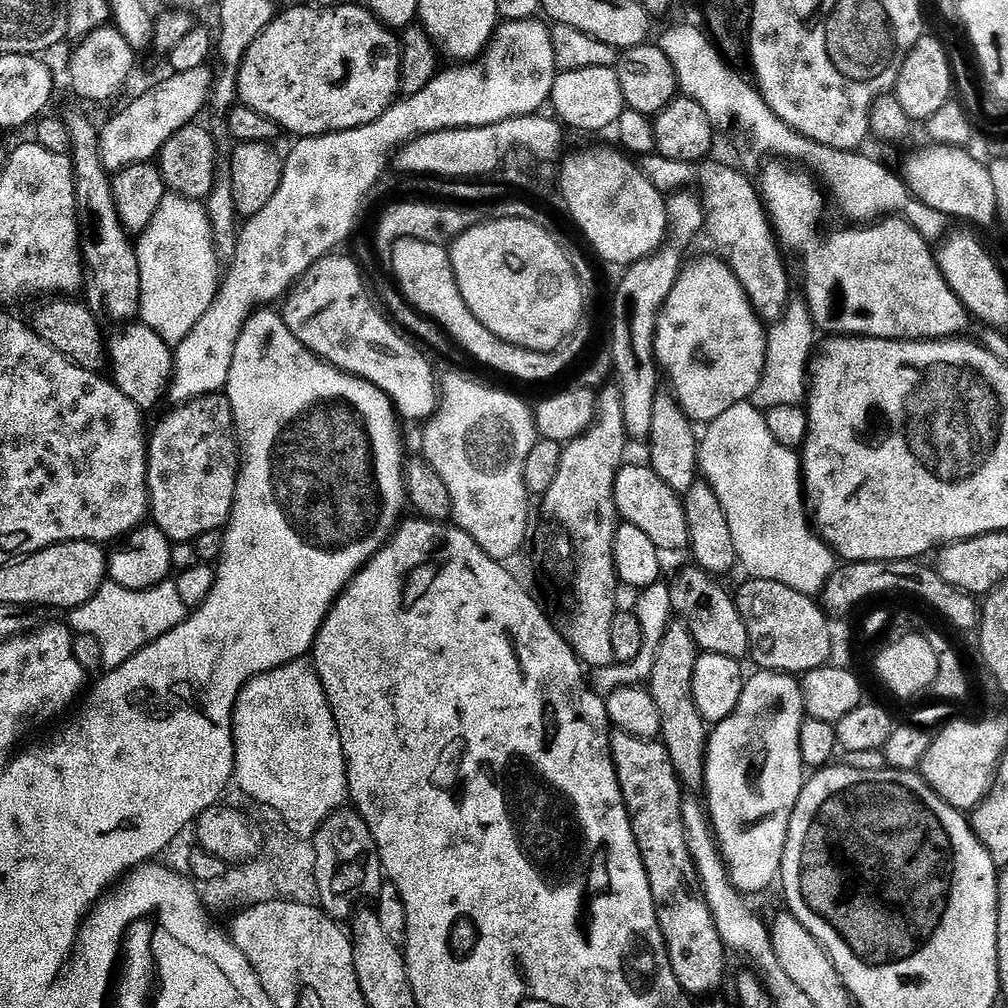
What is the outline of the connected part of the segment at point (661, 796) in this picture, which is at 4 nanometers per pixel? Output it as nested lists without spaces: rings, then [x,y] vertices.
[[[616,730],[611,733],[610,747],[612,765],[616,767],[616,777],[624,795],[624,804],[628,807],[632,833],[648,875],[658,926],[672,963],[672,969],[689,997],[697,998],[696,996],[702,995],[707,988],[716,987],[723,978],[726,949],[718,934],[718,926],[710,914],[710,906],[704,901],[704,893],[700,890],[700,879],[696,873],[696,863],[686,842],[686,830],[682,822],[685,789],[682,787],[680,775],[674,768],[674,762],[666,746],[659,739],[643,740],[638,736],[631,736]]]

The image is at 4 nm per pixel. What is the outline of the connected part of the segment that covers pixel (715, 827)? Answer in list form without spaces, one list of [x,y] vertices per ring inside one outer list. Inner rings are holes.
[[[760,670],[755,674],[757,676],[749,675],[745,679],[742,698],[738,698],[738,706],[734,710],[734,714],[730,714],[721,724],[717,724],[711,729],[708,737],[708,749],[704,753],[704,781],[702,783],[703,791],[708,791],[708,800],[706,799],[708,819],[713,832],[716,833],[716,843],[724,859],[724,865],[728,868],[728,877],[732,880],[732,885],[742,894],[764,892],[772,883],[777,883],[780,874],[780,863],[784,861],[784,847],[788,837],[790,818],[792,817],[794,806],[802,794],[806,779],[806,769],[802,762],[802,750],[798,746],[798,734],[800,733],[802,722],[806,718],[804,696],[800,692],[800,680],[795,675],[781,674],[779,672]]]

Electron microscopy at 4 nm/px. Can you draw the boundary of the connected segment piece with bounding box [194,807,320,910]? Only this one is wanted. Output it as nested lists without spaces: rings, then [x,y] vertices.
[[[265,809],[265,817],[257,823],[262,825],[264,844],[261,853],[247,864],[237,865],[214,882],[195,883],[200,901],[207,909],[218,908],[231,902],[234,908],[252,907],[266,901],[298,902],[300,905],[313,904],[319,899],[317,886],[317,852],[315,845],[305,837],[296,836],[276,810]]]

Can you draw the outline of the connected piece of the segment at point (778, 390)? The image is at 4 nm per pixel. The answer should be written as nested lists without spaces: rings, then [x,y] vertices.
[[[789,303],[788,313],[784,315],[784,319],[771,325],[766,332],[768,345],[766,346],[764,376],[750,397],[751,403],[761,410],[774,406],[803,405],[810,391],[808,363],[812,360],[812,347],[816,344],[818,329],[808,312],[807,303],[796,303]]]

